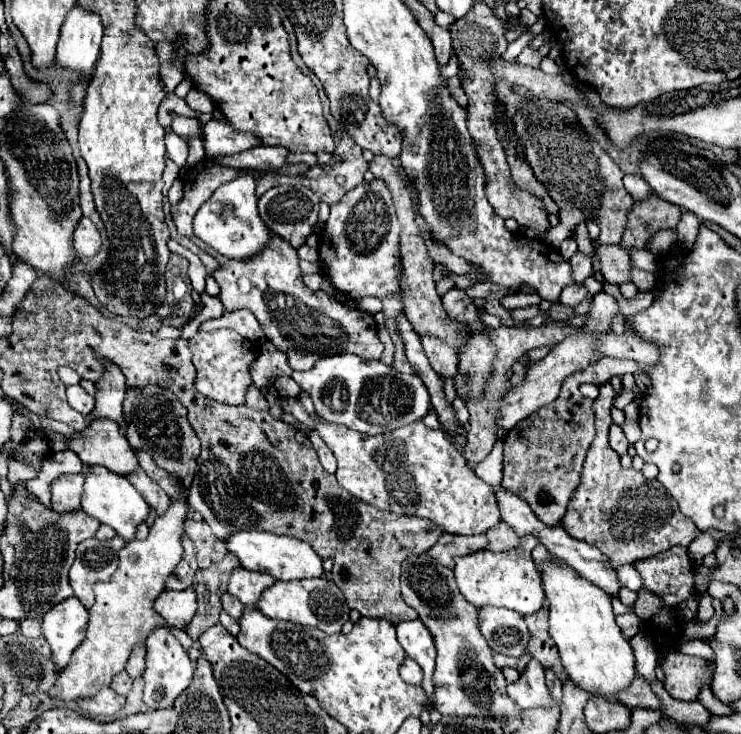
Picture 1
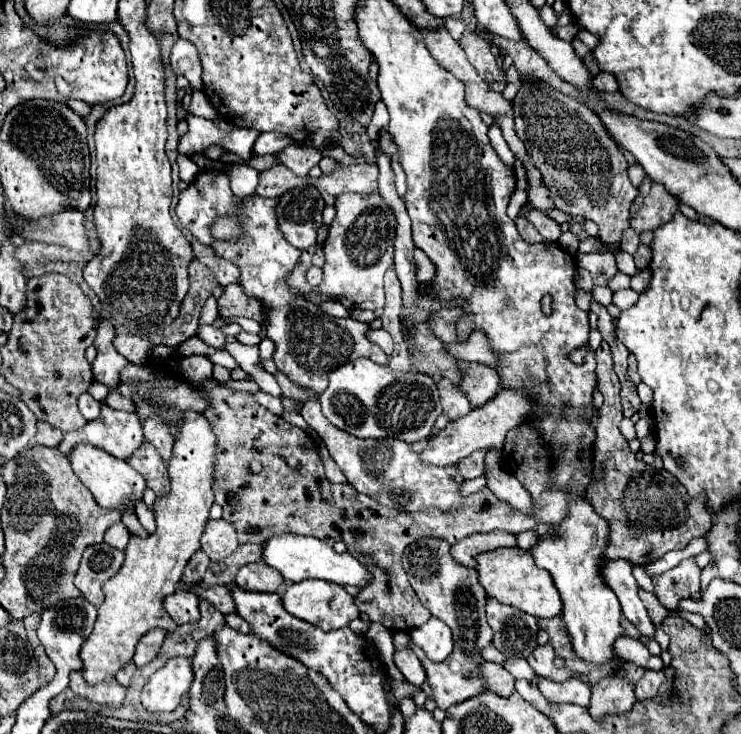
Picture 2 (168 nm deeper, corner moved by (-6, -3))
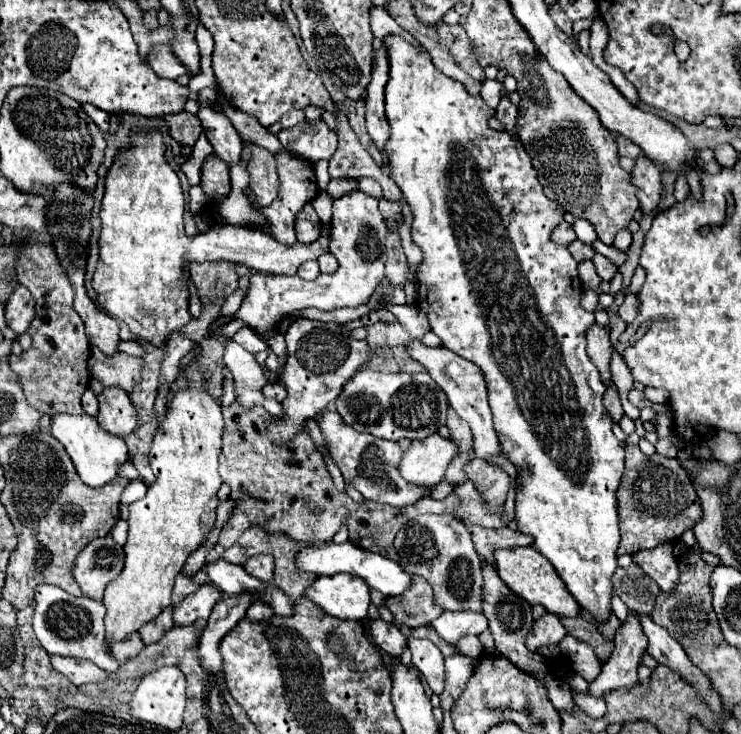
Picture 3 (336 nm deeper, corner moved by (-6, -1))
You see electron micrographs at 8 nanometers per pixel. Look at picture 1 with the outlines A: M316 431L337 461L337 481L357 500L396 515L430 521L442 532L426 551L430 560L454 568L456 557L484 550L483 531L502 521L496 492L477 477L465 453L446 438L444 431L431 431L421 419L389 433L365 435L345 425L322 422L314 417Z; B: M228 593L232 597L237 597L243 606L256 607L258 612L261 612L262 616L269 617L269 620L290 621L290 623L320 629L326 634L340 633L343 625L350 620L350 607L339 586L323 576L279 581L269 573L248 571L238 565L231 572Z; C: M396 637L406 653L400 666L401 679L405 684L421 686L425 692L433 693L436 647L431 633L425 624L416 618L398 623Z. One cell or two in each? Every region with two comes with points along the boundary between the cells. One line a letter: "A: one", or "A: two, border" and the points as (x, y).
A: two, border (442, 533), (454, 535), (482, 534)
B: two, border (276, 580), (257, 597), (254, 606)
C: two, border (406, 656), (421, 669), (421, 685)

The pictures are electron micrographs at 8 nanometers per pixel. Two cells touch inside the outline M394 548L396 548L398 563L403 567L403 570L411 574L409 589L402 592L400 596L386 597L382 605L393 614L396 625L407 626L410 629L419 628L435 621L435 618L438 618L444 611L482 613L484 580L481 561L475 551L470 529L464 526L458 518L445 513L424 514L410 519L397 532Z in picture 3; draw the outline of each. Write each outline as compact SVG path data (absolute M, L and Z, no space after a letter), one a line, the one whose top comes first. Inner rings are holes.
M424 514L410 519L394 539L398 563L412 575L422 576L434 589L434 604L443 611L482 613L482 565L467 526L451 514Z
M410 575L410 587L400 596L385 598L383 607L387 608L396 625L414 629L435 621L443 611L434 604L434 589L419 575Z

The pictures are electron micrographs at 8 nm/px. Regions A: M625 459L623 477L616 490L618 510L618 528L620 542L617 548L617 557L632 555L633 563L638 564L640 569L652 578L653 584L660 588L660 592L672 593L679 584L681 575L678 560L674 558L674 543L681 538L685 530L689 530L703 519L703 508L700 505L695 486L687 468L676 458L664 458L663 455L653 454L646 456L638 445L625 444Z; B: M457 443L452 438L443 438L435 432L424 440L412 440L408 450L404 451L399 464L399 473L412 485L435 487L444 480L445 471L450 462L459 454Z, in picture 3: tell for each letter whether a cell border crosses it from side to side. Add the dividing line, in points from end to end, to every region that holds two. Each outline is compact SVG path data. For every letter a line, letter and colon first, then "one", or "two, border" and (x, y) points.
A: two, border (673, 543), (663, 542), (648, 549), (640, 549), (632, 555)
B: one

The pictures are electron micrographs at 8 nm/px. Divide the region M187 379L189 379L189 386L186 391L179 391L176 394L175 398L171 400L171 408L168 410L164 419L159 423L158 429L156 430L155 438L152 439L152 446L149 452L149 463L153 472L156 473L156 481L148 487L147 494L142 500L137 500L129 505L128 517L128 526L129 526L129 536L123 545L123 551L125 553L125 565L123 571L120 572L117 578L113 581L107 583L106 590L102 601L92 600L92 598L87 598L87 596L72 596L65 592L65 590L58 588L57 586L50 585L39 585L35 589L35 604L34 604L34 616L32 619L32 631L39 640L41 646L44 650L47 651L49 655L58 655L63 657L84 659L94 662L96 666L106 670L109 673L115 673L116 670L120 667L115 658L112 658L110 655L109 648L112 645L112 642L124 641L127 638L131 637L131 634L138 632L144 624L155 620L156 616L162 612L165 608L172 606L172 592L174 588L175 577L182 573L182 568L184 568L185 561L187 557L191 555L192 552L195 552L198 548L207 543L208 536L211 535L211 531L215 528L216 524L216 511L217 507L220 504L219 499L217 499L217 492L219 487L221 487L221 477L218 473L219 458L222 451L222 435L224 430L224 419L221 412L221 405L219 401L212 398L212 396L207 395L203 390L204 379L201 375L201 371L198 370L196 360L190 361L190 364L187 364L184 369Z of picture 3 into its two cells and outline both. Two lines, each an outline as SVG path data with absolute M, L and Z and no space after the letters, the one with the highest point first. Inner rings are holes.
M196 360L190 361L184 369L187 379L189 379L189 386L186 391L179 391L175 398L171 400L171 408L168 410L164 419L159 423L158 429L156 430L155 438L152 439L152 446L149 452L149 463L153 472L156 473L156 481L148 487L147 494L142 500L137 500L129 505L128 526L129 526L129 536L123 545L123 551L125 553L125 565L123 571L120 572L117 578L113 581L107 583L106 590L102 599L103 606L105 606L106 614L104 616L104 633L105 633L105 643L106 647L110 648L112 642L124 641L131 637L131 634L138 632L144 624L155 620L156 616L162 612L165 608L172 606L172 592L174 588L175 577L182 573L182 568L184 568L185 561L187 557L195 552L198 548L207 543L208 536L211 535L211 531L215 528L216 524L216 511L220 504L219 499L217 499L217 492L219 487L221 487L221 477L218 473L219 458L222 451L222 435L224 430L224 419L221 412L221 405L219 401L212 398L212 396L207 395L203 390L204 379L201 375L201 371L198 370Z
M39 585L36 587L32 631L41 646L49 655L84 659L109 673L120 667L106 647L104 633L105 606L102 601L87 596L72 596L57 586Z

